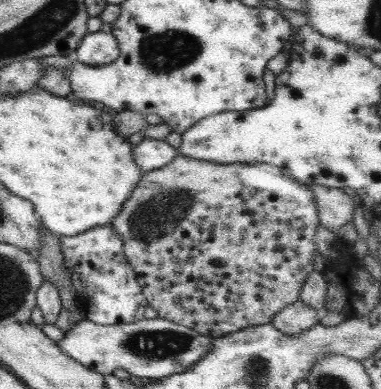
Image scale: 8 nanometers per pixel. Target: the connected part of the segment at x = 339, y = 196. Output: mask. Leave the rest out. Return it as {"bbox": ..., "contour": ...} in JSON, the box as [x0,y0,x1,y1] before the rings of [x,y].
{"bbox":[307,184,353,231],"contour":[[[319,184],[307,187],[314,197],[320,227],[336,231],[342,225],[352,222],[353,202],[350,195],[346,195],[342,189],[323,187]]]}

